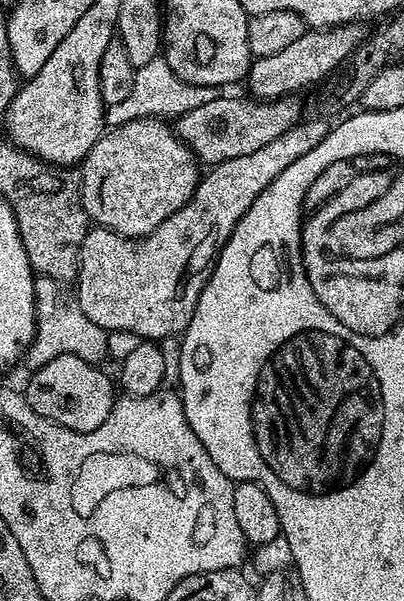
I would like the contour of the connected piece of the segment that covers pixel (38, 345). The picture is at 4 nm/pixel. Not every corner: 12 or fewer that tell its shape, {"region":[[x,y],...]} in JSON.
{"region":[[60,280],[34,281],[30,370],[59,356],[102,364],[109,333]]}

